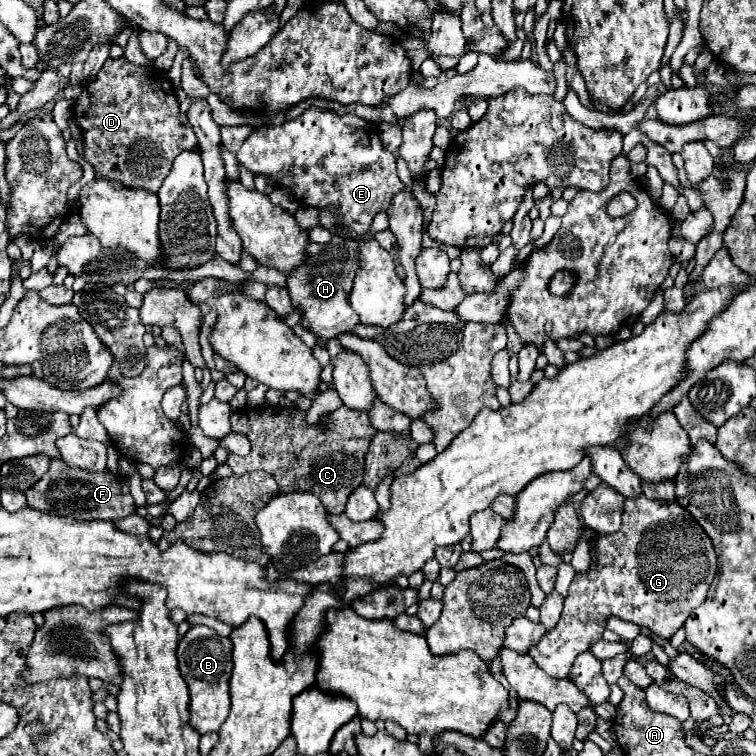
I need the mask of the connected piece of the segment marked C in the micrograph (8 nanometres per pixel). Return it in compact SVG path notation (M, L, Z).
M267 404L259 408L243 408L231 414L231 428L233 432L245 434L251 442L251 452L247 456L229 452L227 464L233 474L243 476L245 472L265 470L275 478L281 494L311 492L319 496L331 514L341 514L349 494L361 484L365 454L377 432L365 412L351 412L345 406L329 412L325 420L317 424L309 424L305 412L299 408Z

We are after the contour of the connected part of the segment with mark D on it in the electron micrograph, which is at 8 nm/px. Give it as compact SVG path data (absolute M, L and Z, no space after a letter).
M125 56L117 60L107 58L97 78L83 84L83 92L73 104L73 116L83 130L83 158L95 168L97 180L115 180L129 188L145 188L149 192L157 192L161 186L161 176L167 176L175 156L185 148L197 148L195 132L191 132L187 116L179 110L175 88L169 76L153 66L135 66Z

